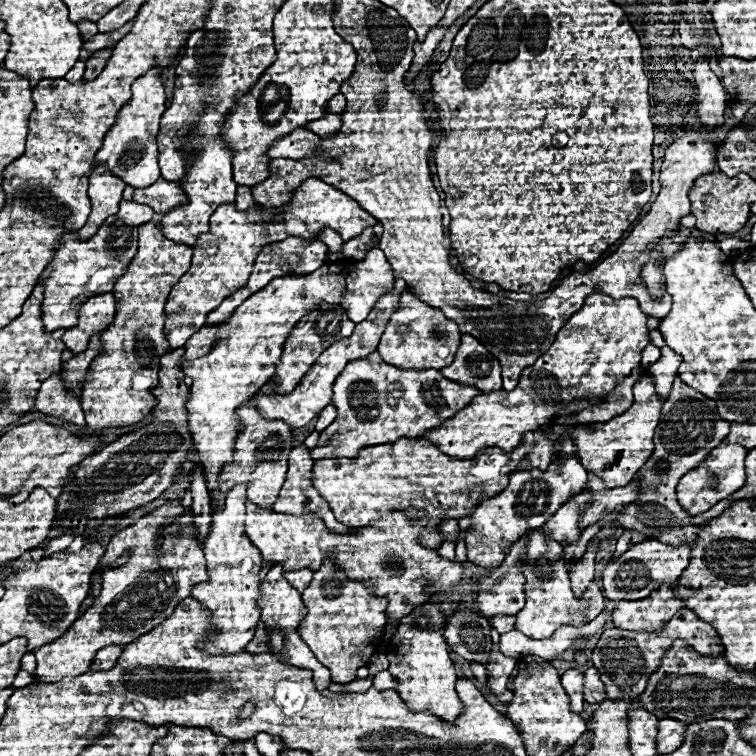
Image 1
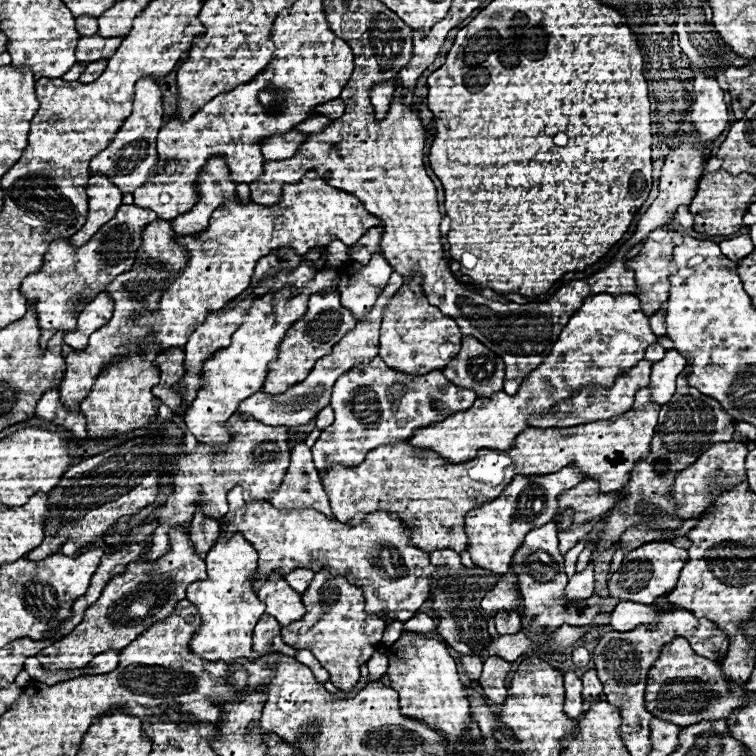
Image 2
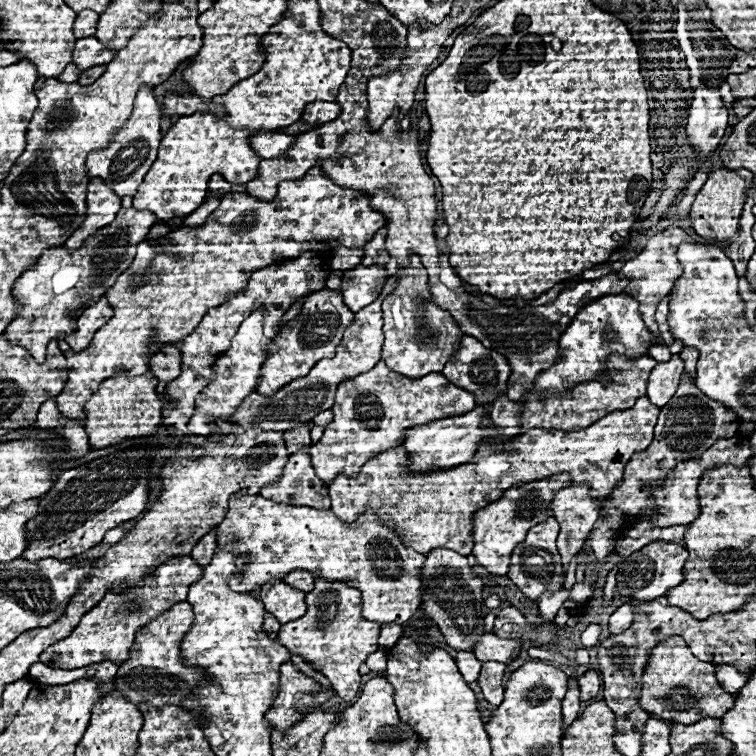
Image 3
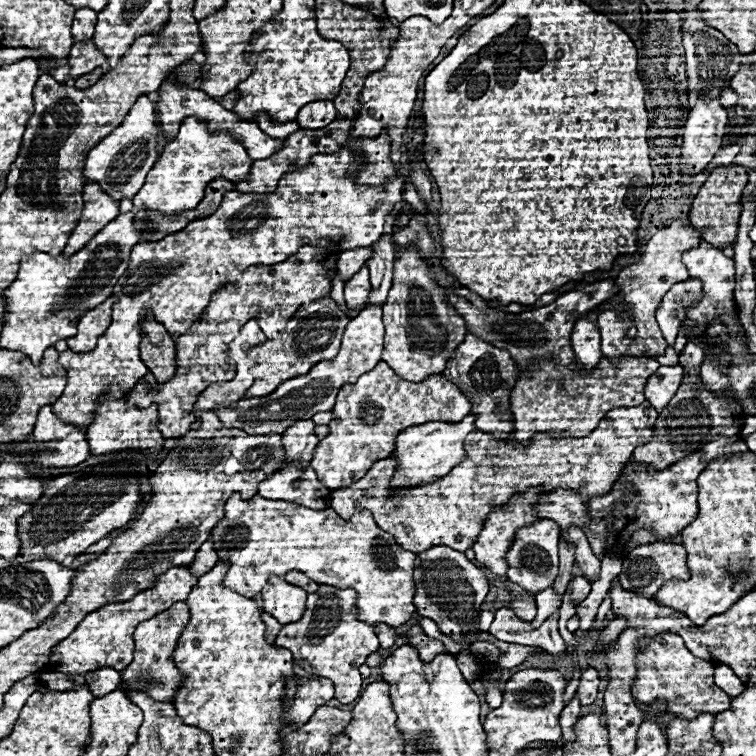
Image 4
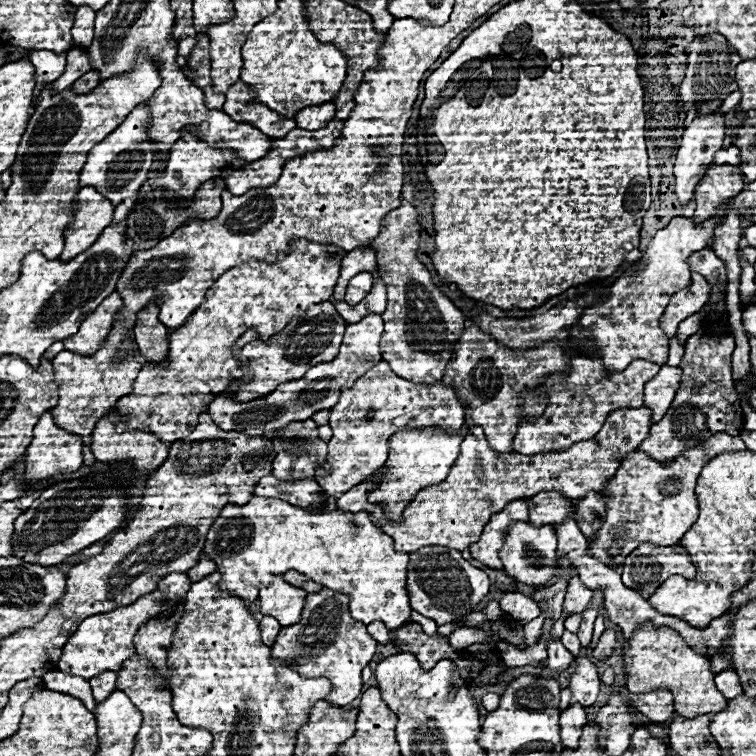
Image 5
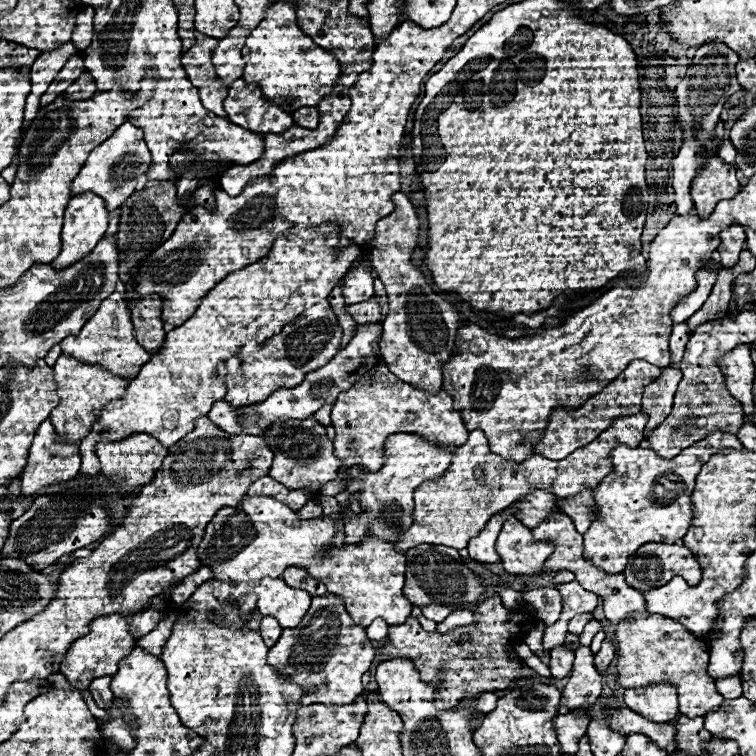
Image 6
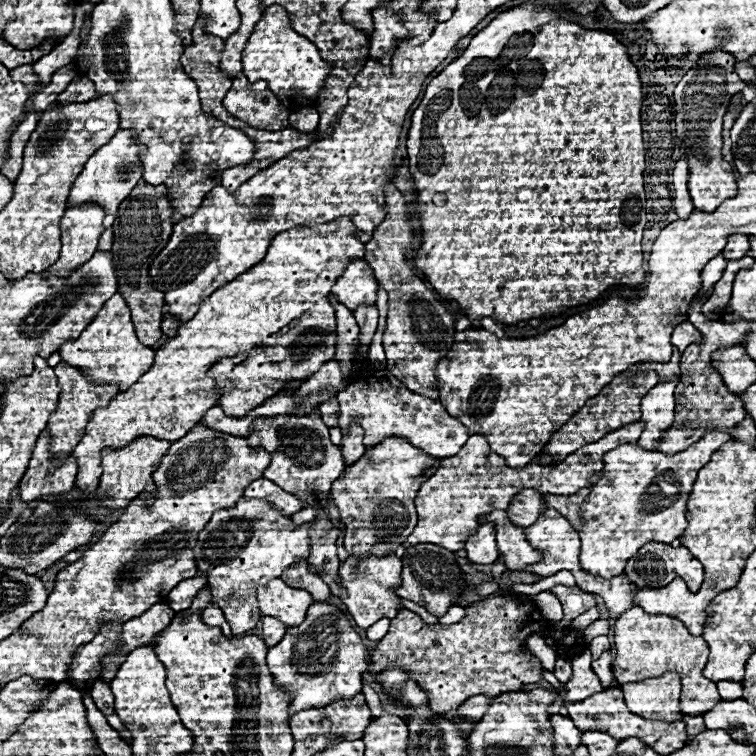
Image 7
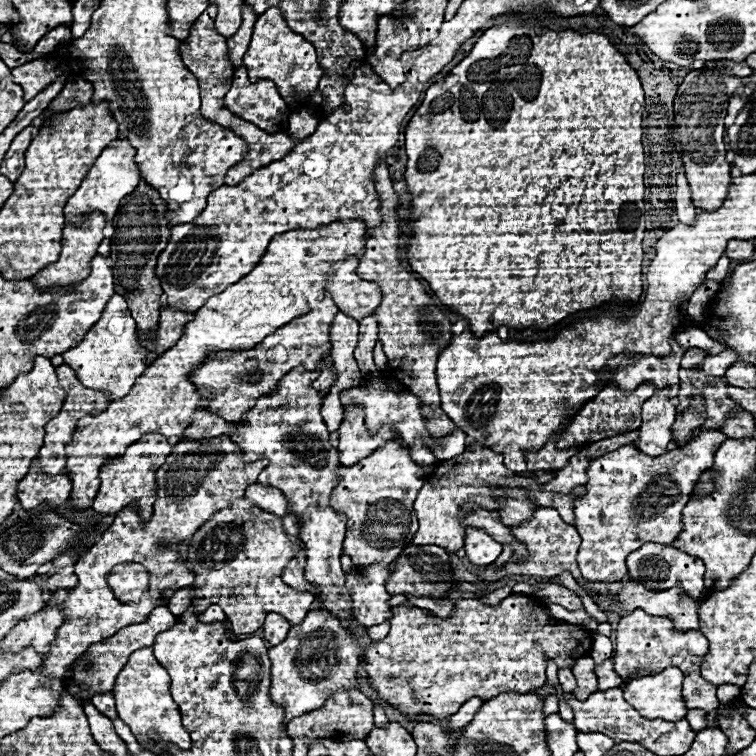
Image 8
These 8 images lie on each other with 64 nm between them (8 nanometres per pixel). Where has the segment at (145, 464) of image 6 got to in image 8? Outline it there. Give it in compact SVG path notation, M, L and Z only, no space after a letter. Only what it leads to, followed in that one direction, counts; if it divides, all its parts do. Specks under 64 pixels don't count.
M146 434L138 442L134 442L130 448L126 448L124 456L110 458L100 474L100 490L94 498L94 510L102 514L116 514L124 506L130 506L138 502L140 516L150 518L152 516L152 504L154 502L140 502L140 500L152 500L156 496L156 482L154 474L164 464L164 458L170 454L172 446L166 438L160 438L160 434Z

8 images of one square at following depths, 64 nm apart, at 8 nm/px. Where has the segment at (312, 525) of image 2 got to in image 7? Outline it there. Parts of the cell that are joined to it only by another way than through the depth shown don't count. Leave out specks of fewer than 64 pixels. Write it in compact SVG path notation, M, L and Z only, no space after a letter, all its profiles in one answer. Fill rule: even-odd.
M240 498L234 508L218 510L208 526L198 534L198 542L194 546L194 558L196 566L202 574L208 576L208 586L212 592L212 602L218 604L230 624L232 634L248 632L256 626L260 620L260 608L258 608L258 587L256 582L262 578L278 578L288 566L292 566L298 560L308 560L310 556L310 528L312 524L306 522L302 526L294 526L290 516L282 514L276 506L272 506L266 500L260 498ZM394 552L384 556L384 558L378 558L378 556L368 556L368 558L348 556L344 562L340 562L338 580L328 576L328 574L320 574L320 578L330 586L334 596L338 596L340 600L346 602L348 614L354 618L356 626L360 626L364 630L380 618L390 618L390 620L396 618L398 610L404 608L402 602L400 602L400 596L396 594L396 588L402 582L402 558L396 556Z

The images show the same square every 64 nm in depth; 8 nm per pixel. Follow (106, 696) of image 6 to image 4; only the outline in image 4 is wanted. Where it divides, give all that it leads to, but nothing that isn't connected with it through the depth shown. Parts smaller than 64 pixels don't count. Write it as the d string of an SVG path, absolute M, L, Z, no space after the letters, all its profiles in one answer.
M104 666L104 668L98 668L98 670L92 670L92 672L86 672L82 674L86 684L92 688L92 694L98 698L98 696L104 696L112 690L118 688L120 684L120 674L110 668L110 666Z

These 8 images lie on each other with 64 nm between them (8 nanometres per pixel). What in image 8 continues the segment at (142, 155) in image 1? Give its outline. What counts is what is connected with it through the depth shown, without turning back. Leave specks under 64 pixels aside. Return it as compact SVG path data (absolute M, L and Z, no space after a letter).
M116 138L116 146L106 146L102 150L102 154L90 166L88 174L84 176L84 180L78 186L78 190L74 192L74 196L68 198L68 202L64 206L66 220L80 222L80 218L84 214L88 214L88 210L100 210L102 214L106 214L106 220L112 220L114 214L118 212L120 202L128 194L132 194L140 182L140 170L138 170L138 164L134 162L134 154L136 154L136 150L130 146L128 138Z

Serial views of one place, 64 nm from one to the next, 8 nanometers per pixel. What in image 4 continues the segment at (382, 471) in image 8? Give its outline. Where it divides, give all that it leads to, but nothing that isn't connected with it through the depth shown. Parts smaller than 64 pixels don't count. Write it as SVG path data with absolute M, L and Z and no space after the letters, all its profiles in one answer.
M468 414L460 422L428 422L424 426L402 430L394 448L396 458L400 458L400 466L396 468L392 486L416 486L420 482L432 482L432 478L440 478L440 474L448 474L448 470L466 458L464 440L474 430L474 422L476 416Z

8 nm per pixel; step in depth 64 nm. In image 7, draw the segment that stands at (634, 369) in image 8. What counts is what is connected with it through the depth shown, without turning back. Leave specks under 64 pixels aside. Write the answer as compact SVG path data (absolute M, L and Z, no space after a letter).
M673 348L673 353L668 364L664 364L664 366L656 366L656 364L646 364L646 368L652 368L652 370L656 370L658 374L660 374L660 380L662 378L672 378L672 376L680 376L680 368L679 368L680 356L678 356L678 352L676 352L676 348Z

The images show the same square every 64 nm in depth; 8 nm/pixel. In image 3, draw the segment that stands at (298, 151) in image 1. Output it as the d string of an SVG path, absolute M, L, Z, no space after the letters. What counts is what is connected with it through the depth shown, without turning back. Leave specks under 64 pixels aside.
M282 132L256 134L256 138L252 138L252 146L256 146L256 154L260 154L260 158L264 160L284 156L294 142L296 142L296 136L282 134Z

